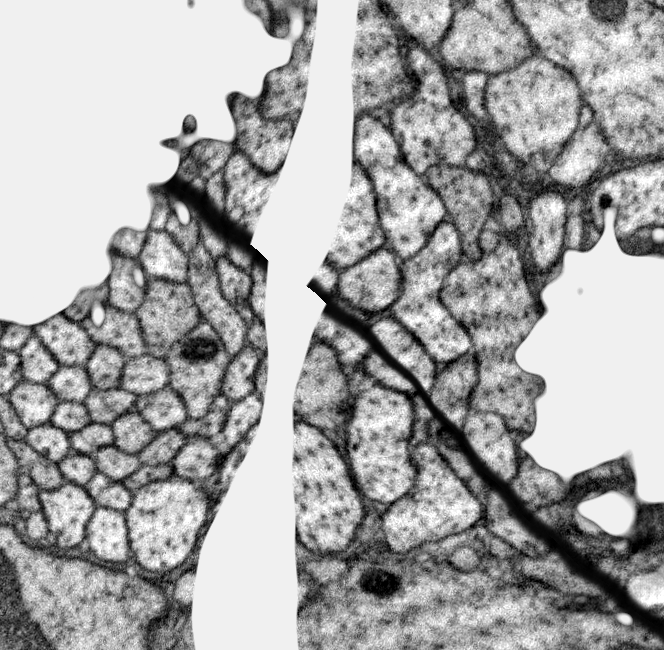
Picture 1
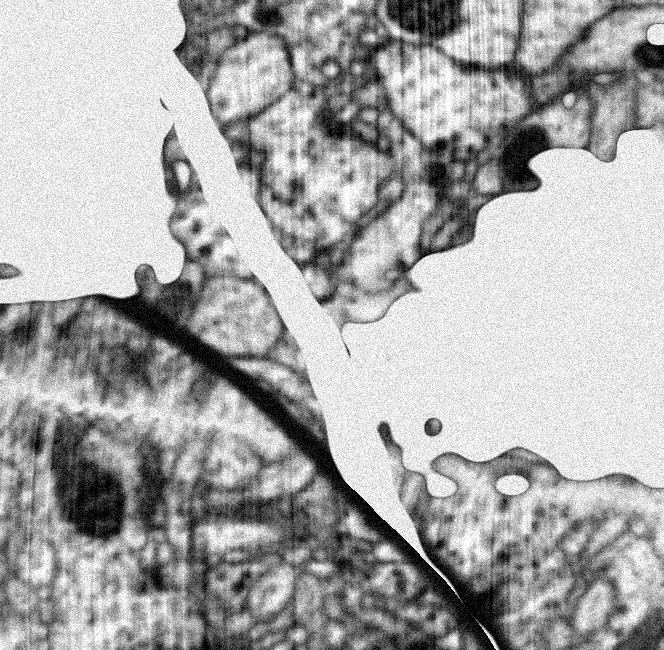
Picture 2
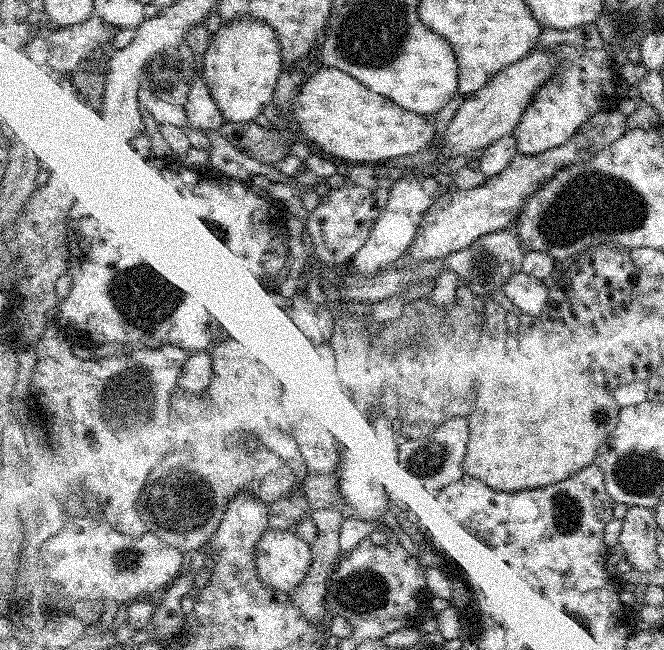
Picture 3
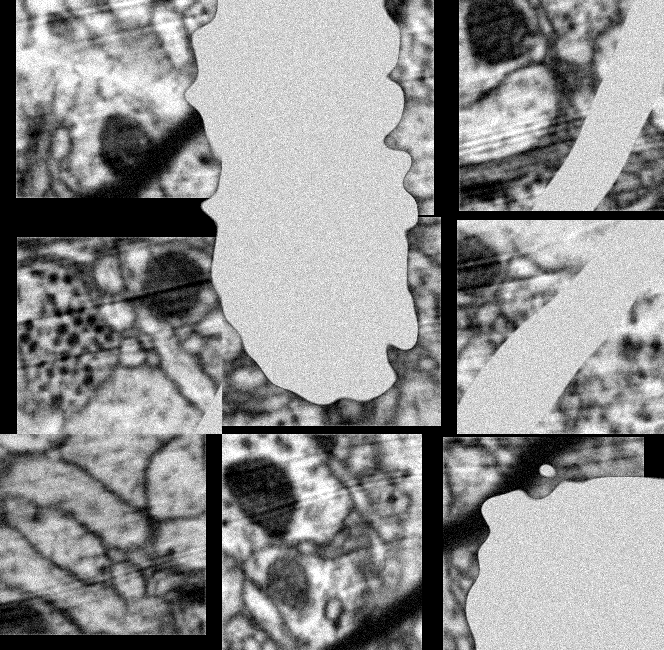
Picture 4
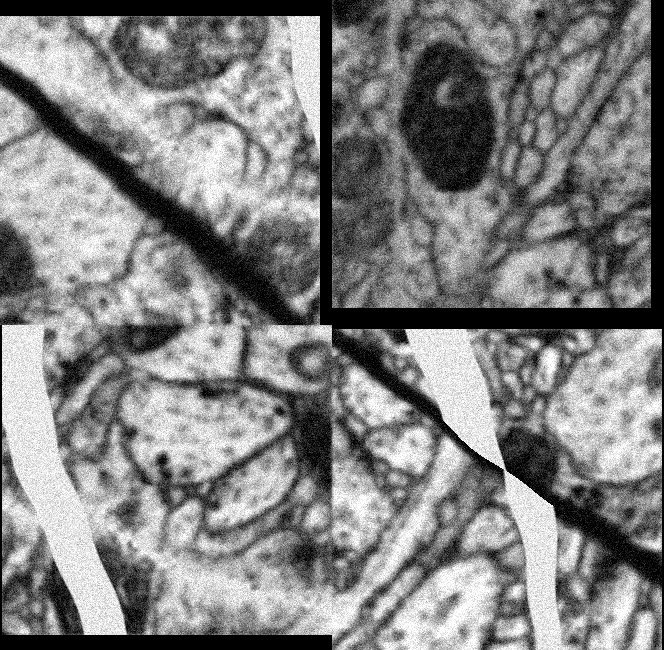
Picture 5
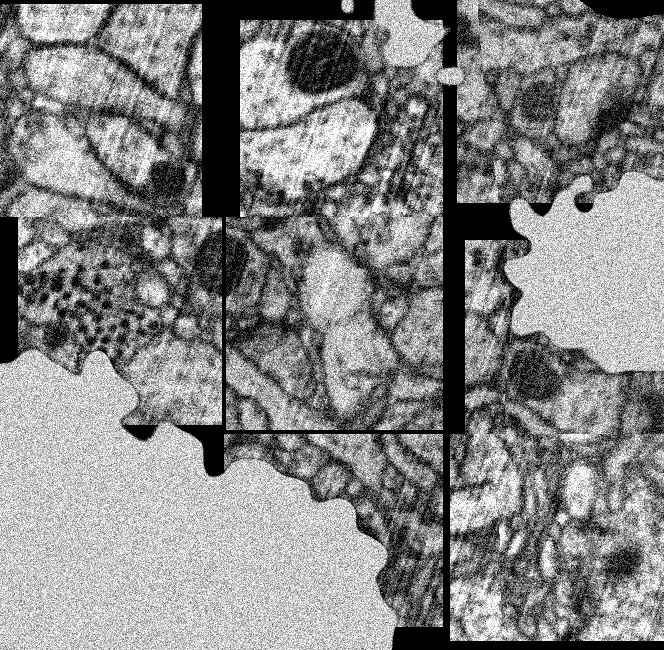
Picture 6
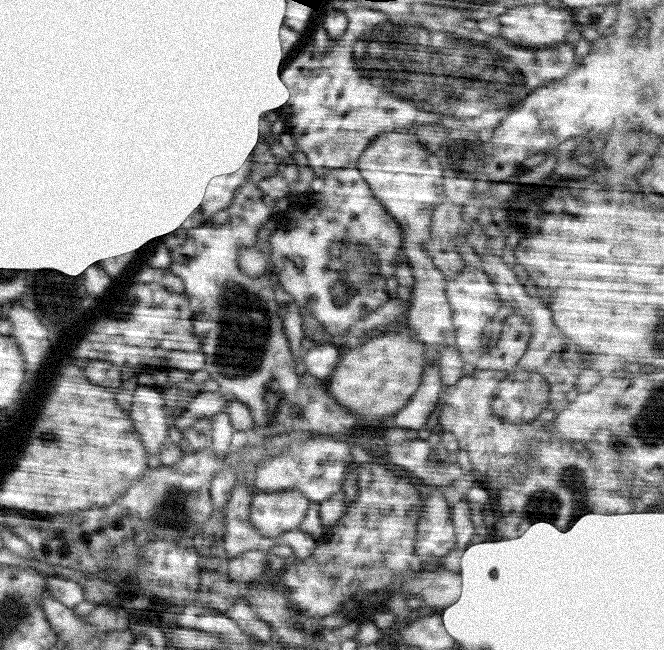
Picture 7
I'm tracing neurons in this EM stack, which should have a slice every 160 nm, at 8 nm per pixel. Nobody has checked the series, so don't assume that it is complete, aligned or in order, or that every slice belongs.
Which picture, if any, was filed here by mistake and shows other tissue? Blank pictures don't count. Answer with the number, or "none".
1

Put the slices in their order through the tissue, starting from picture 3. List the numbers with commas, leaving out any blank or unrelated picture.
3, 4, 6, 2, 7, 5

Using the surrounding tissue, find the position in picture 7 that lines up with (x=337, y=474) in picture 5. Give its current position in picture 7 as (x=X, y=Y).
(x=337, y=546)

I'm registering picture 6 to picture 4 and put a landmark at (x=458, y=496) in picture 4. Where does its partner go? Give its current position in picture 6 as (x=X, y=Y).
(x=485, y=444)

